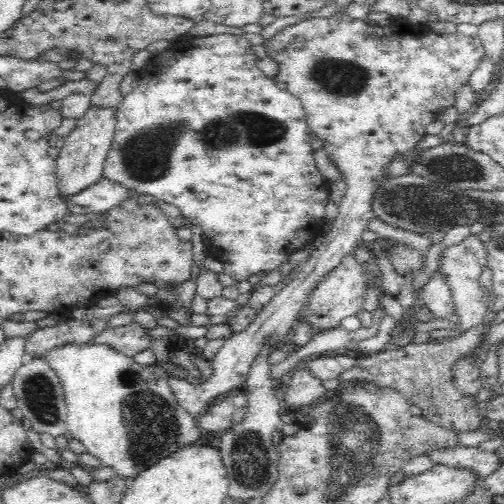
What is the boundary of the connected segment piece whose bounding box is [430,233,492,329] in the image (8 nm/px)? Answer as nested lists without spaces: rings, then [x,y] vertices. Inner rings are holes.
[[[471,233],[468,236],[464,236],[464,240],[460,240],[460,243],[446,246],[442,253],[440,253],[438,269],[434,272],[435,276],[430,279],[444,280],[451,293],[455,312],[459,317],[459,323],[463,328],[467,329],[470,326],[480,324],[488,310],[488,306],[490,306],[492,298],[488,296],[486,289],[480,284],[480,277],[482,272],[484,272],[486,264],[486,243],[484,240],[480,240],[479,234]]]

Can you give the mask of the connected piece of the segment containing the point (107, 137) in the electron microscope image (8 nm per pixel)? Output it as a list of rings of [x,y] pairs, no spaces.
[[[92,106],[76,121],[76,128],[68,134],[65,142],[59,145],[60,153],[55,160],[56,187],[66,204],[73,196],[91,188],[92,184],[104,177],[104,163],[115,138],[115,124],[116,117],[112,111]]]

